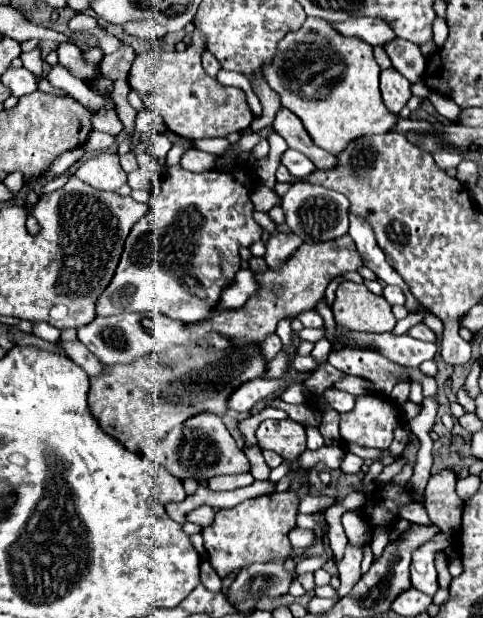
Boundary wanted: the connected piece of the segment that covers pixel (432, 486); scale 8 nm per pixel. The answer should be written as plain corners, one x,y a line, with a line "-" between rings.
443,469
431,475
425,487
425,509
441,533
457,533
463,513
463,501
455,493
455,473

